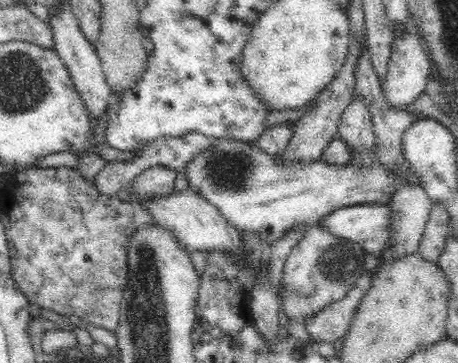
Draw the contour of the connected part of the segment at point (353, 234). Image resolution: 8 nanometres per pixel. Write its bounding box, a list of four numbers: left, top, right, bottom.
[318,205,393,257]

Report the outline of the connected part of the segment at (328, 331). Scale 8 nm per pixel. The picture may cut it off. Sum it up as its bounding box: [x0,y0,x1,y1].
[305,271,375,346]

